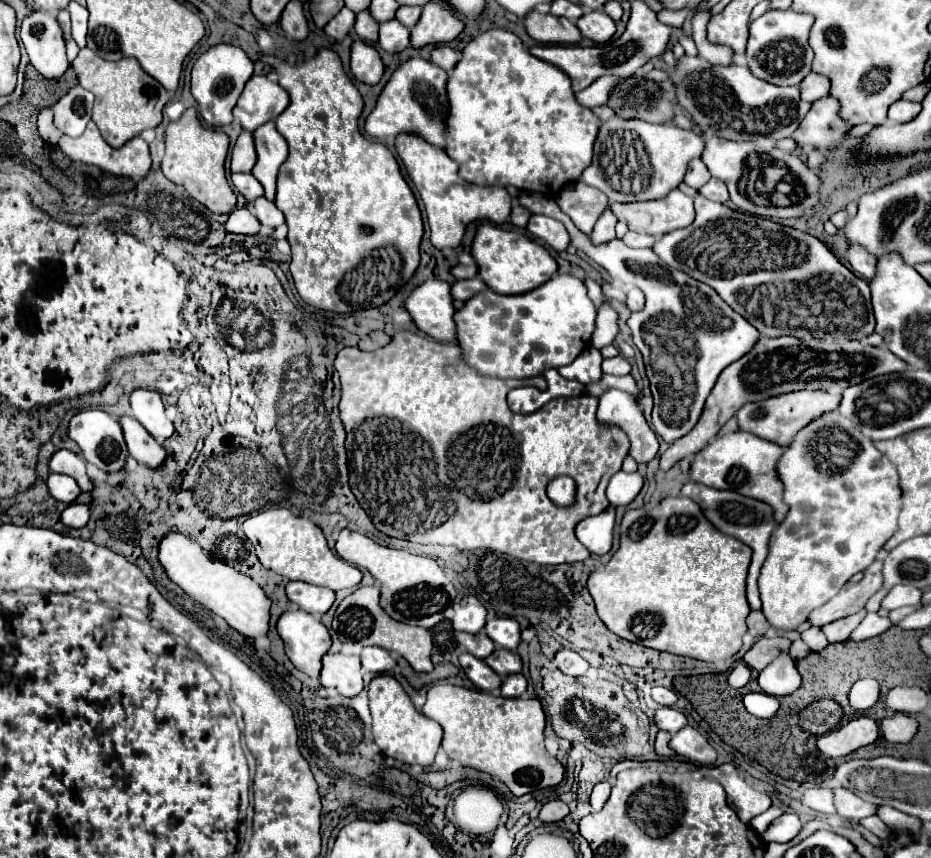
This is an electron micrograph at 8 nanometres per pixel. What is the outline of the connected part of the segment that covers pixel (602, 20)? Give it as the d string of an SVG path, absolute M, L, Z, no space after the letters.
M591 11L591 13L585 13L579 21L577 21L577 27L581 31L583 37L591 39L593 43L605 43L613 37L615 33L615 23L613 19L603 13L603 11Z

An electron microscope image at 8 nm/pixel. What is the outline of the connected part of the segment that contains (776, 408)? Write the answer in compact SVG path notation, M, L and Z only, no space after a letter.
M797 391L797 393L785 393L779 397L771 397L767 401L759 401L759 403L747 403L737 411L735 417L739 423L739 431L753 433L761 439L767 439L771 443L785 447L787 443L791 443L793 435L799 429L803 429L811 419L837 409L837 405L839 405L837 395L829 395L823 391Z

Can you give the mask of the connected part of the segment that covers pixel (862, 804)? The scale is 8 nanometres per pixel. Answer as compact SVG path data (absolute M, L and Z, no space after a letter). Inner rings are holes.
M835 789L835 807L837 807L837 813L847 819L847 821L861 821L869 815L875 815L877 813L877 807L859 799L857 795L849 793L847 789Z

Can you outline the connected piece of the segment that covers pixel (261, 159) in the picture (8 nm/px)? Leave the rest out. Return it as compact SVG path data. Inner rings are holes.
M273 121L261 125L253 133L253 137L255 137L255 147L257 147L257 163L253 167L253 175L265 187L265 197L273 201L277 173L283 161L287 159L287 141L277 131Z

